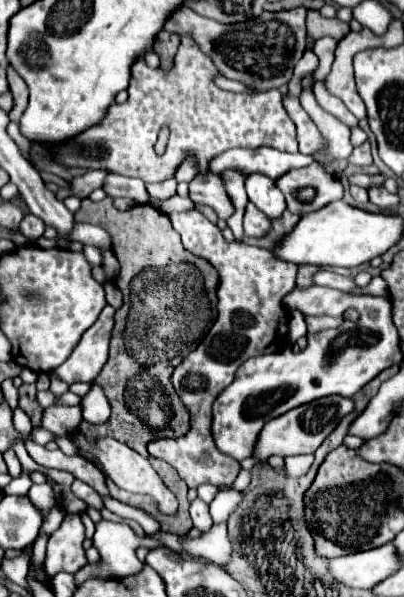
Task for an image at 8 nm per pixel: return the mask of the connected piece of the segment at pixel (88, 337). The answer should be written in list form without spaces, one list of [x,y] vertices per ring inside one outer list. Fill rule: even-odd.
[[[107,304],[107,307],[101,311],[99,319],[83,333],[71,357],[55,369],[55,373],[63,381],[67,381],[69,385],[75,381],[81,381],[81,383],[95,381],[95,377],[99,375],[99,371],[107,361],[107,349],[109,349],[109,339],[113,331],[115,312],[116,310]]]

